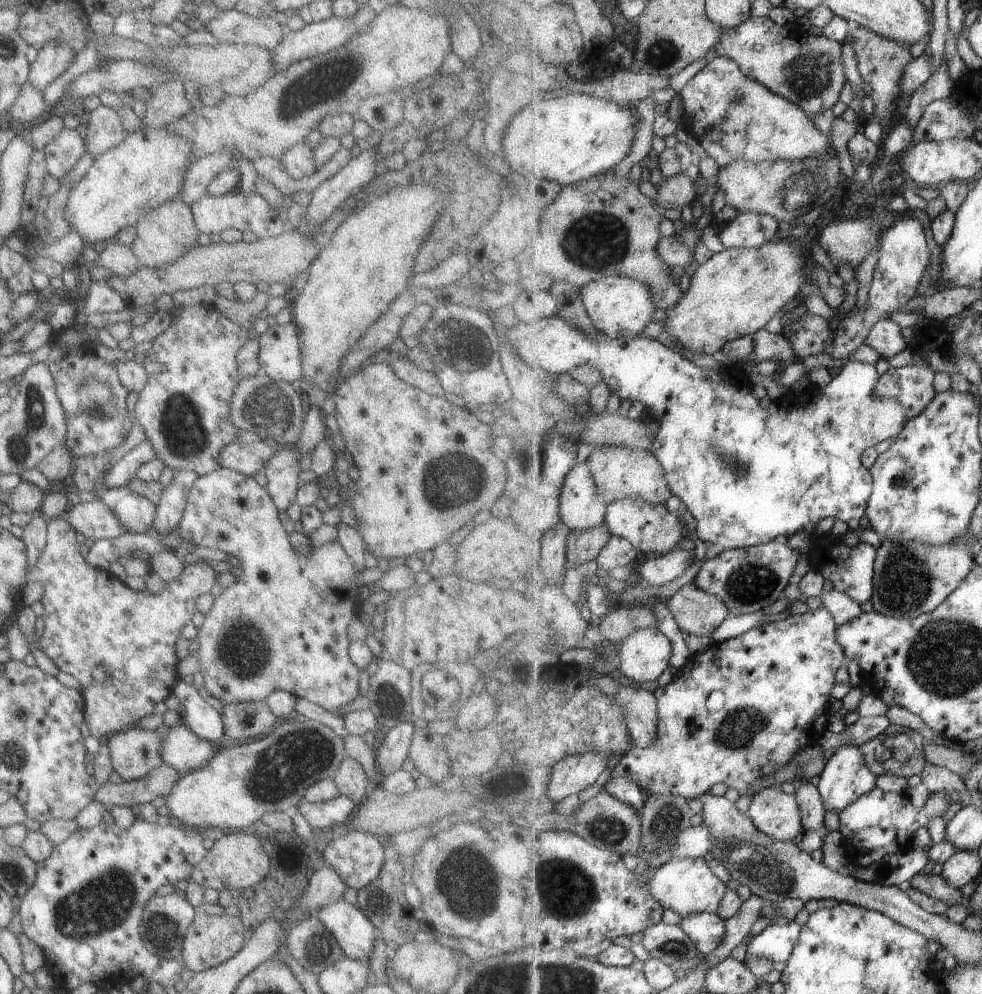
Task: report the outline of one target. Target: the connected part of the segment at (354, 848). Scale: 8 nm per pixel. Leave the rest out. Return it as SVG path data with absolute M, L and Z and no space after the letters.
M349 829L347 834L331 840L325 846L320 861L335 870L345 887L354 888L357 891L366 886L379 873L385 861L383 841L384 839L367 834L367 832Z

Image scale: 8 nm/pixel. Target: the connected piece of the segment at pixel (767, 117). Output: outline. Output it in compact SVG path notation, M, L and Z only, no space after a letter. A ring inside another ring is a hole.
M717 55L683 88L680 95L684 112L693 118L691 133L709 156L723 156L721 160L725 162L718 162L719 158L715 160L719 166L727 167L739 159L759 163L765 160L821 158L833 151L830 138L819 130L801 106L743 74L742 68L731 58ZM723 122L729 122L729 148L727 136L721 140L707 140L707 134Z

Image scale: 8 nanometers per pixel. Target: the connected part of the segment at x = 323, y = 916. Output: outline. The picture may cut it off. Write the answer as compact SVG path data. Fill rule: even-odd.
M344 899L321 906L315 918L333 936L346 958L368 962L373 940L376 940L373 924Z

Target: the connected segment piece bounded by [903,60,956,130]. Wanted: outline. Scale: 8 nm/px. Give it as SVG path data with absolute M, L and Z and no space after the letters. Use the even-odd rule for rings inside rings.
M943 60L943 64L939 66L939 70L929 78L926 84L923 84L918 90L915 90L913 96L909 100L909 108L903 112L907 124L916 130L917 124L921 121L925 108L935 102L949 98L955 94L956 81L951 79L947 74L947 61Z

